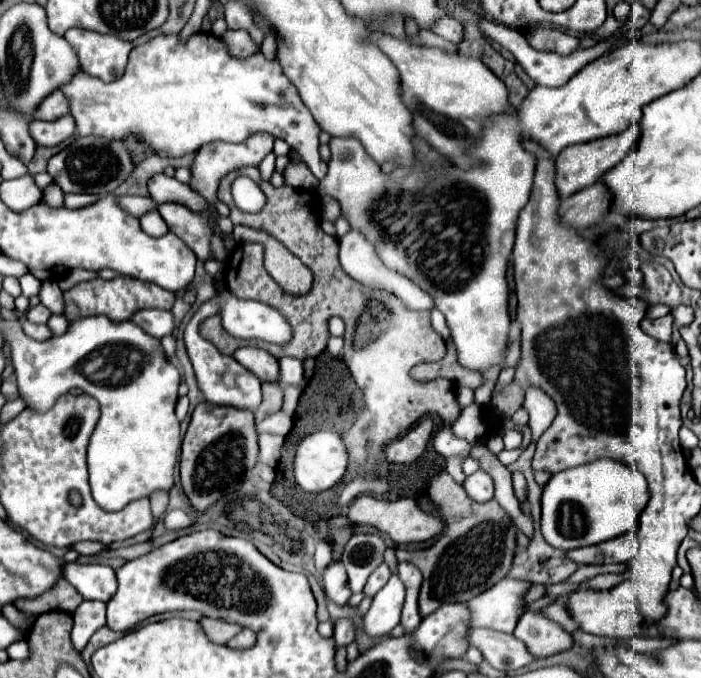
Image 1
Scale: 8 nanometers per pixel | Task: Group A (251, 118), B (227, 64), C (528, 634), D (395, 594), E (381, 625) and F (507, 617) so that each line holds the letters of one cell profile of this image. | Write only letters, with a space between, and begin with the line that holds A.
A B
C
D E
F

